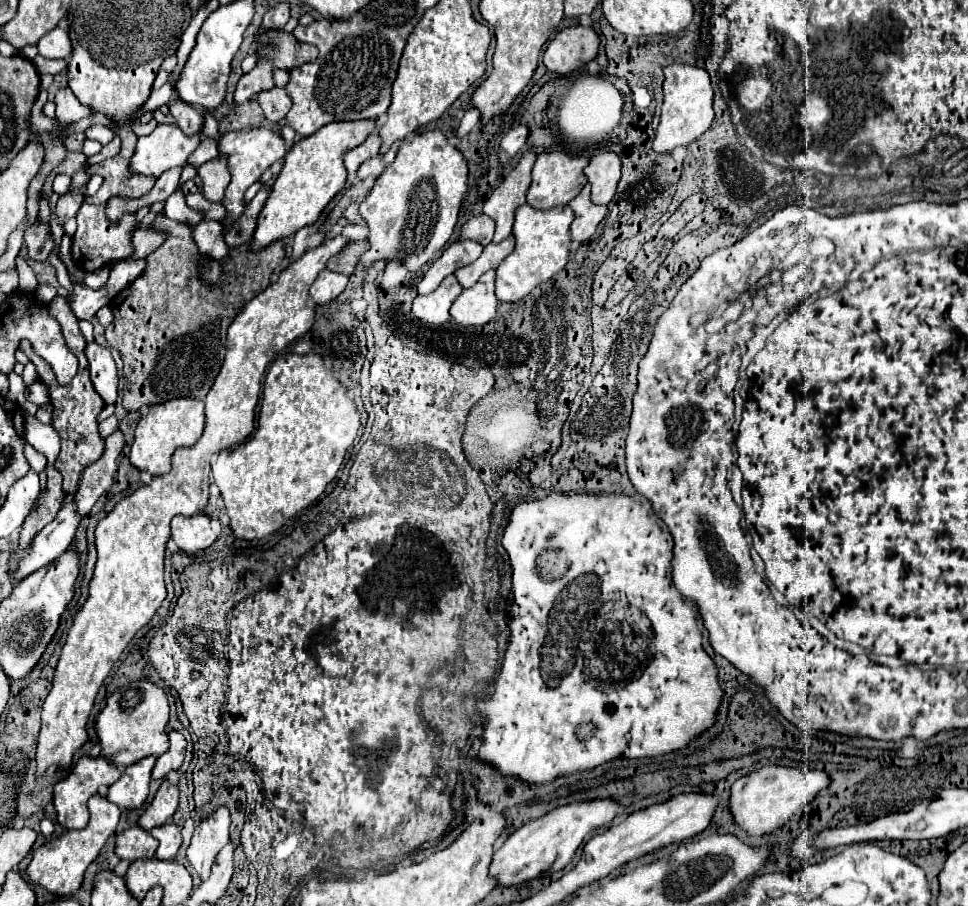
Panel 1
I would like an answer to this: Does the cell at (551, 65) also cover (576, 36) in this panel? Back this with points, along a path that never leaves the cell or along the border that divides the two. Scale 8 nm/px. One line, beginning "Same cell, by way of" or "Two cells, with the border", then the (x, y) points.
Same cell, by way of (558, 58)

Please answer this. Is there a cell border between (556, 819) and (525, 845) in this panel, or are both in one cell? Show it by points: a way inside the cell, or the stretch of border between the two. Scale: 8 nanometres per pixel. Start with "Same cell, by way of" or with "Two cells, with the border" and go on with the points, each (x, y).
Same cell, by way of (541, 835)

